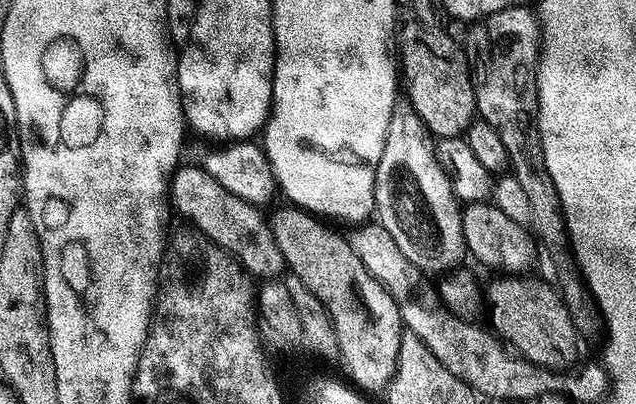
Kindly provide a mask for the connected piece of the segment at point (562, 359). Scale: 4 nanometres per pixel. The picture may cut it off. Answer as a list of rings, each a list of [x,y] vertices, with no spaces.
[[[497,277],[490,287],[488,284],[487,319],[493,322],[492,330],[517,354],[549,371],[564,372],[578,362],[577,330],[560,294],[541,279],[525,278],[529,277]]]

